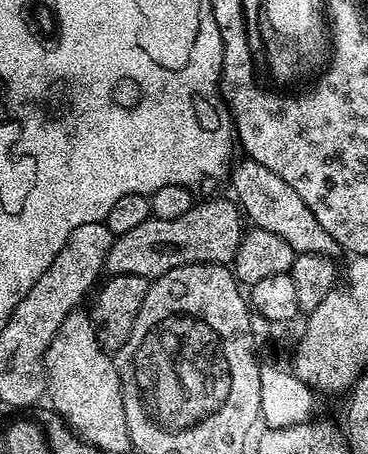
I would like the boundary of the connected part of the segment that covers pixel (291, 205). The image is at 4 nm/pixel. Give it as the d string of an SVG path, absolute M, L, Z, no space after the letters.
M246 157L240 159L240 163L236 167L234 164L229 171L232 191L230 194L233 196L234 202L241 208L242 214L254 226L269 229L269 233L277 233L277 237L281 237L281 241L289 241L289 245L300 255L335 257L335 254L340 254L339 243L333 237L329 237L329 233L325 233L321 221L317 221L317 217L313 217L309 205L305 205L305 201L301 201L297 189L285 185L285 181L281 181L281 177L277 177L277 173L273 173L273 169L265 169L265 165Z

